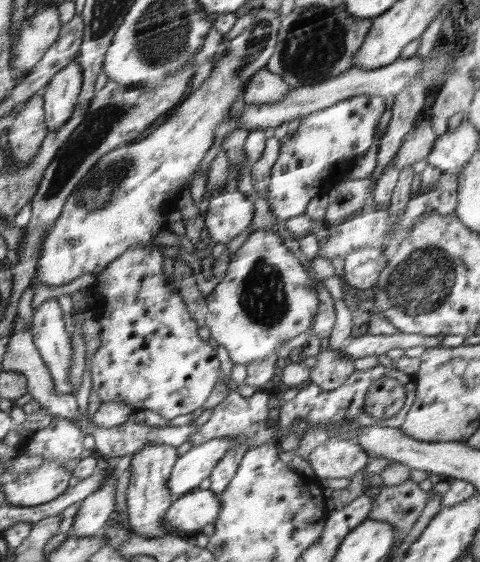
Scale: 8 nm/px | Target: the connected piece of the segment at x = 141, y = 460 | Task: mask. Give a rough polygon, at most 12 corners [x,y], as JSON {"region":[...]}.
{"region":[[177,450],[132,455],[127,518],[133,534],[172,536],[164,517],[179,498],[167,485]]}

